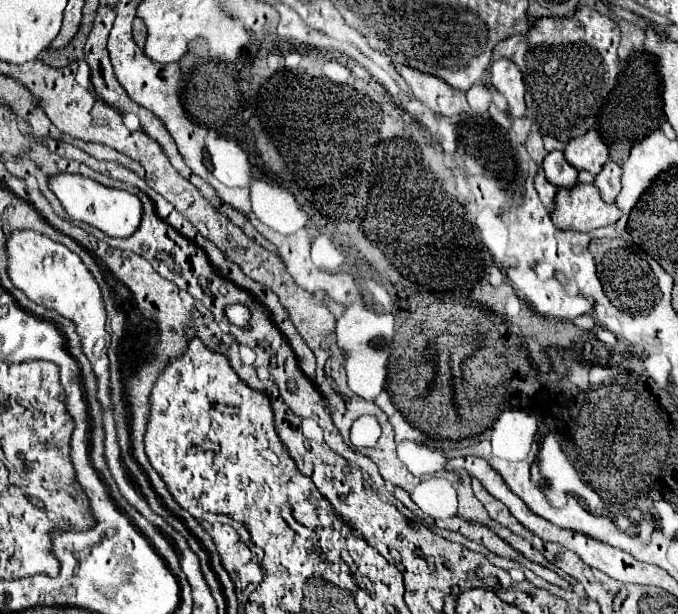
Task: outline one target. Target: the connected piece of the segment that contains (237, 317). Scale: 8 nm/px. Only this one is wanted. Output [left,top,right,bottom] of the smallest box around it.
[225,303,251,329]

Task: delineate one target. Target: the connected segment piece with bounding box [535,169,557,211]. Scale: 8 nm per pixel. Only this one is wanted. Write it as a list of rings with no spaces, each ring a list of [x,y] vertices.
[[[539,169],[539,171],[537,171],[537,175],[535,175],[535,189],[537,189],[537,193],[539,193],[541,203],[551,211],[551,209],[553,209],[553,197],[555,197],[557,187],[555,187],[555,185],[551,185],[551,183],[545,179],[543,169]]]

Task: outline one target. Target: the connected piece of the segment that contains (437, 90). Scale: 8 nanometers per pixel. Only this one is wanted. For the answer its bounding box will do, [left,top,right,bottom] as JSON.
[395,63,469,115]

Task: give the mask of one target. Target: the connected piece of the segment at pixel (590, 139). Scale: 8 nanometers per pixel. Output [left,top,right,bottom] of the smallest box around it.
[563,129,609,175]

